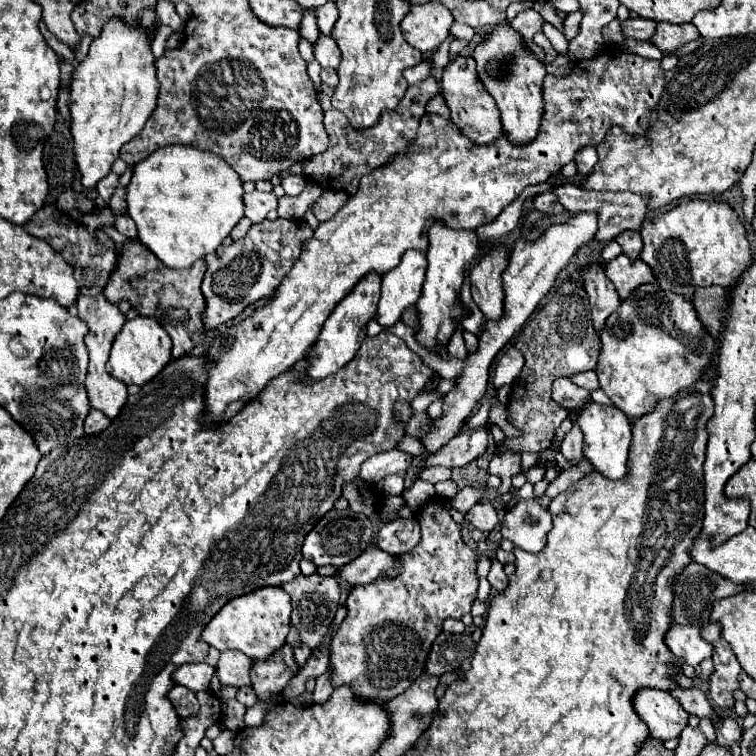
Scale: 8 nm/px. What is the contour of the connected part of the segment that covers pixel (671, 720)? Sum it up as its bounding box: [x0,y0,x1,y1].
[632,687,688,741]

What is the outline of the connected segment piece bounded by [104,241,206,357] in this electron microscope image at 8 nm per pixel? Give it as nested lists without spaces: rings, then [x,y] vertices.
[[[130,241],[120,249],[118,267],[112,273],[104,295],[112,305],[118,305],[122,299],[126,299],[138,315],[156,317],[156,321],[172,337],[172,355],[180,357],[186,351],[194,349],[190,335],[202,329],[204,297],[200,293],[200,281],[204,277],[204,269],[206,265],[202,259],[188,269],[170,269],[160,263],[152,253],[148,253],[148,249],[140,241]]]

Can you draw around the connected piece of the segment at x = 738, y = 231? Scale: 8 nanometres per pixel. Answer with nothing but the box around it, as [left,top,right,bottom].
[640,199,752,301]

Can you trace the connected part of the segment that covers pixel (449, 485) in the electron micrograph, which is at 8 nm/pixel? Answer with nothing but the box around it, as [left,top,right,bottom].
[435,479,458,500]

